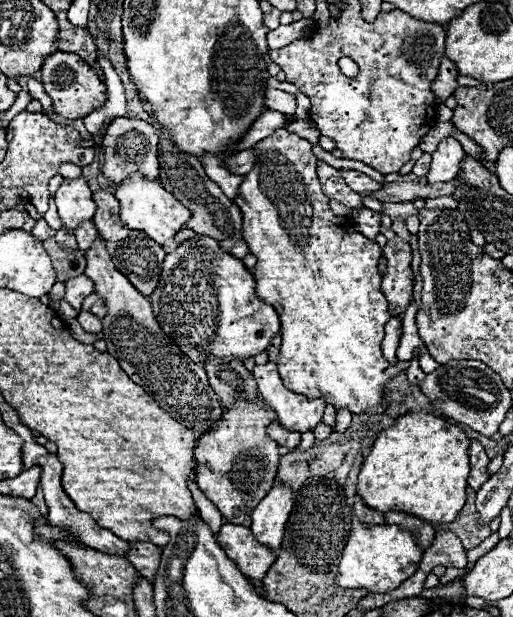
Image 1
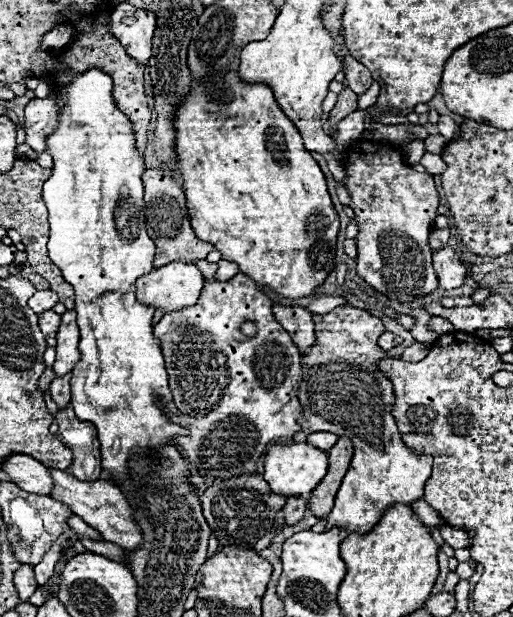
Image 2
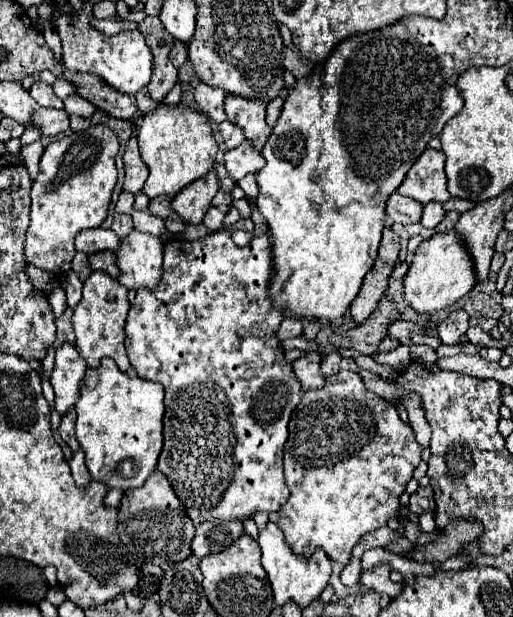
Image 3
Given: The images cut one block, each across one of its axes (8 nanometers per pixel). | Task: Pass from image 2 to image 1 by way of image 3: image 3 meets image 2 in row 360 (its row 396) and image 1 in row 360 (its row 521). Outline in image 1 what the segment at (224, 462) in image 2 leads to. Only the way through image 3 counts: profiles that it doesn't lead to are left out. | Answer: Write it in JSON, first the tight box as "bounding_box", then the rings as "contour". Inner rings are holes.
{"bounding_box":[150,236,280,364],"contour":[[[196,236],[180,244],[172,254],[164,258],[160,282],[154,294],[150,296],[150,300],[152,300],[154,316],[162,326],[162,330],[196,364],[204,364],[206,360],[212,360],[212,358],[246,360],[264,352],[270,346],[270,340],[280,332],[280,318],[276,310],[270,304],[262,302],[254,294],[254,288],[256,288],[256,280],[244,268],[240,258],[234,258],[222,252],[218,242],[214,242],[214,238]]]}

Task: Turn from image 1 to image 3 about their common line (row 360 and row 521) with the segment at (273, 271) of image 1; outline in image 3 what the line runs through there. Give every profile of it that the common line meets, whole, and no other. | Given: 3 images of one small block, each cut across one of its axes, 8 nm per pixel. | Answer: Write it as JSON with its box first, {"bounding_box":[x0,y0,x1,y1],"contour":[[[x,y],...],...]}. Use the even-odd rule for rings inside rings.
{"bounding_box":[278,370,420,566],"contour":[[[340,370],[326,378],[322,390],[304,392],[288,424],[284,474],[290,498],[278,512],[278,526],[292,552],[298,556],[310,556],[322,546],[330,560],[346,566],[358,538],[386,526],[390,518],[400,516],[400,494],[412,480],[412,472],[420,464],[420,454],[420,444],[416,442],[412,428],[400,420],[394,406],[366,390],[356,372]]]}

